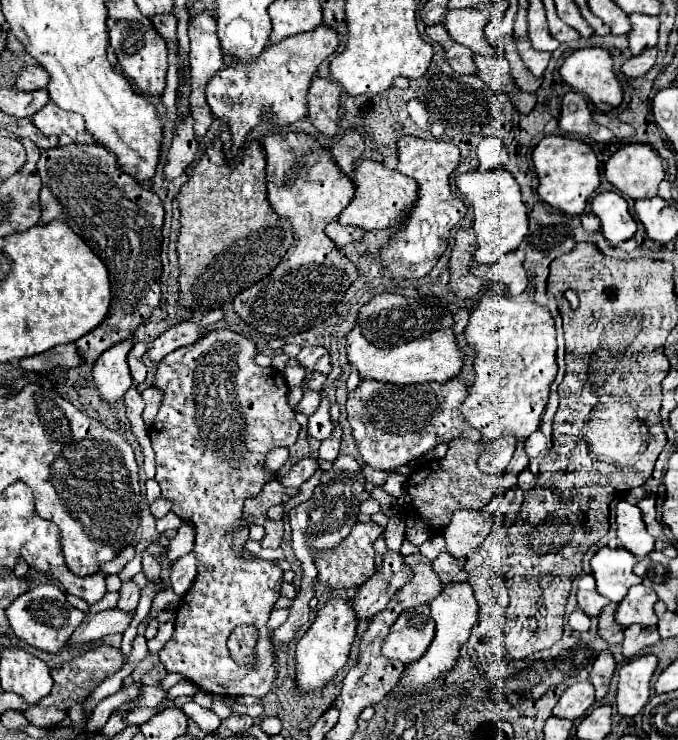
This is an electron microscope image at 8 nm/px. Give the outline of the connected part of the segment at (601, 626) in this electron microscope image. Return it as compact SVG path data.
M608 604L598 616L598 636L604 638L608 644L622 642L622 628L614 622L614 604Z

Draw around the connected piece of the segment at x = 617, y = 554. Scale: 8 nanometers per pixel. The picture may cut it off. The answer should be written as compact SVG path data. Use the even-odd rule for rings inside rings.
M598 548L598 552L590 560L598 594L618 604L626 596L630 586L642 582L640 576L632 572L636 562L636 556L632 556L624 548Z

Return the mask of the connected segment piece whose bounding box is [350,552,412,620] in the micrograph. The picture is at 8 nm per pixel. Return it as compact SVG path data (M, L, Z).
M386 552L380 572L376 572L360 588L356 588L358 592L350 598L356 618L366 620L376 616L380 610L386 608L392 594L400 586L404 586L410 578L412 578L412 572L404 564L404 556Z

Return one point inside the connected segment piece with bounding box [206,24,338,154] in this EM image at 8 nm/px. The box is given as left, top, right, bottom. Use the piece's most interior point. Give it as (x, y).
(273, 88)

